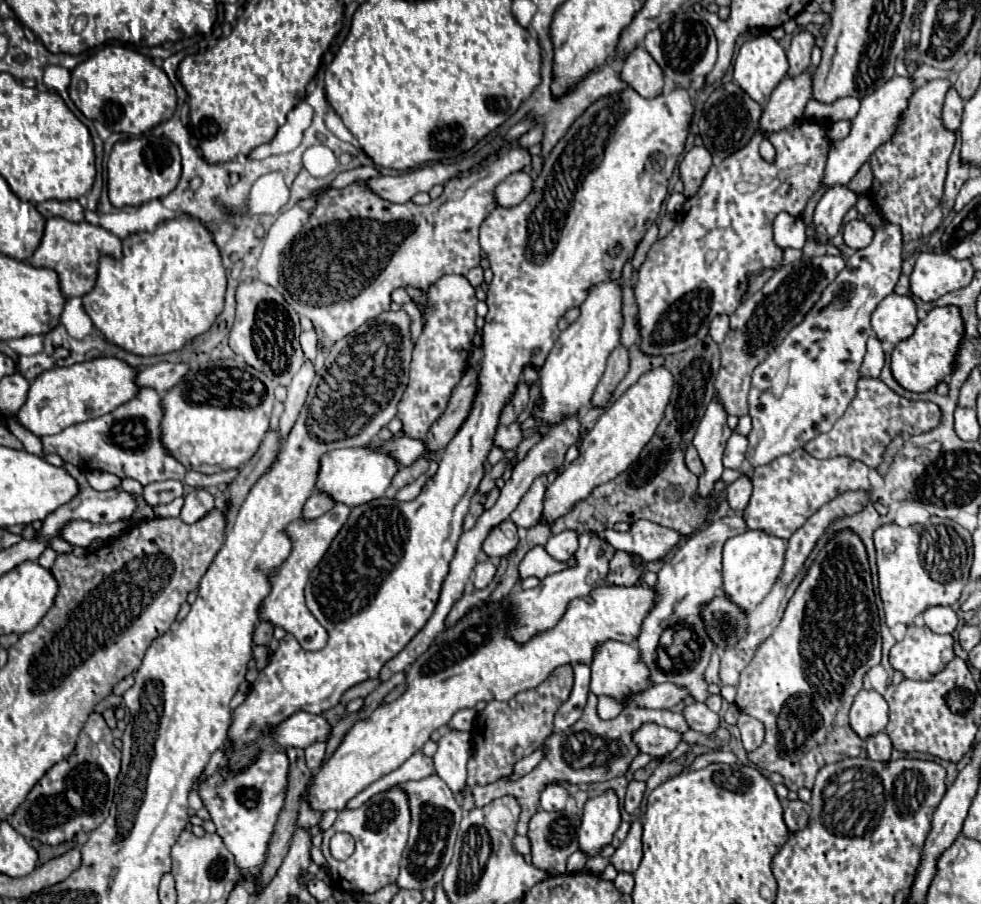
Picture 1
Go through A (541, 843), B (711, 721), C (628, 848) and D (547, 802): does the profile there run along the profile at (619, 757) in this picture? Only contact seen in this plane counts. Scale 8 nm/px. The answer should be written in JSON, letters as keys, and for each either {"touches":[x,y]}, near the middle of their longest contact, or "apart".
{"A":{"touches":[528,822]},"B":{"touches":[685,720]},"C":"apart","D":{"touches":[548,785]}}

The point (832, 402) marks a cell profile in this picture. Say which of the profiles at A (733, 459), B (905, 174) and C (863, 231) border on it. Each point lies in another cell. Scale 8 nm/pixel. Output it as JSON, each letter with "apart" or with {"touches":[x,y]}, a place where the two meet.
{"A":{"touches":[746,449]},"B":{"touches":[899,227]},"C":{"touches":[869,242]}}

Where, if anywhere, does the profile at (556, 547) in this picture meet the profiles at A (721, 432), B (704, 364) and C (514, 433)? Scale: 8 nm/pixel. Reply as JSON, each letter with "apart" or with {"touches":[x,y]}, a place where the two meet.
{"A":"apart","B":{"touches":[566,530]},"C":"apart"}

